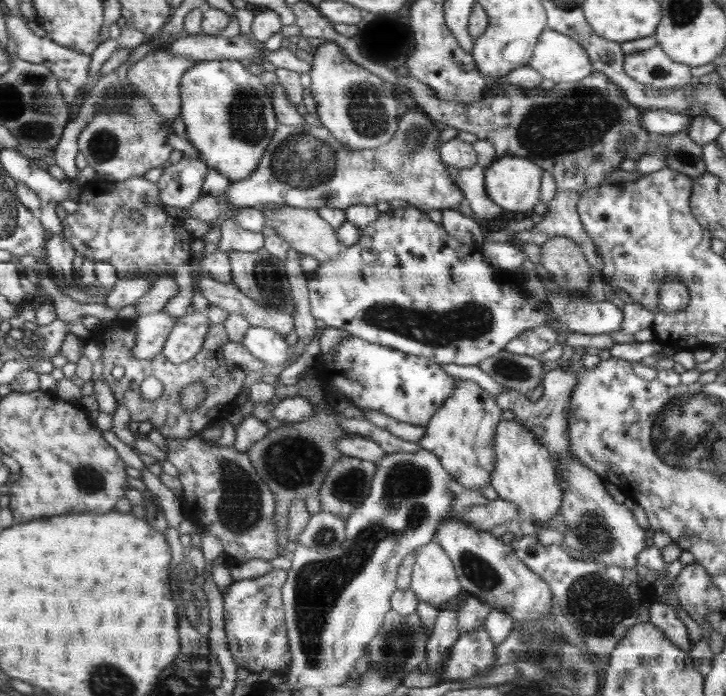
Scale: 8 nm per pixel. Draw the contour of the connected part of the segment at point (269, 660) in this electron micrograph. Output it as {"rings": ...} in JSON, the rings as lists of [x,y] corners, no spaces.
{"rings":[[[273,568],[257,578],[233,581],[222,594],[225,634],[237,668],[268,675],[289,666],[291,652],[287,642],[287,627],[281,599],[286,580],[286,570]]]}

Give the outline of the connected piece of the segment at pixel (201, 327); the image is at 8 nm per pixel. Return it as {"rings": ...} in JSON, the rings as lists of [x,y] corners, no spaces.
{"rings":[[[208,310],[183,315],[172,326],[161,353],[174,364],[190,363],[202,351],[209,330]]]}

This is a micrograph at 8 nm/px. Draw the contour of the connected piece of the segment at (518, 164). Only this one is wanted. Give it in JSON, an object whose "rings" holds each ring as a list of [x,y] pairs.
{"rings":[[[504,156],[495,160],[485,169],[485,189],[491,202],[498,204],[502,209],[512,212],[524,212],[529,214],[534,205],[540,203],[540,180],[542,168],[526,157]]]}

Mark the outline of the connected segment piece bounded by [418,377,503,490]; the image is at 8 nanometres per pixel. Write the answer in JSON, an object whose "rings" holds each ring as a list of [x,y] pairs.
{"rings":[[[456,378],[456,387],[448,395],[448,399],[440,405],[434,416],[426,425],[426,432],[419,440],[422,449],[430,451],[438,456],[444,470],[450,474],[453,482],[460,489],[478,489],[490,484],[491,472],[488,466],[478,464],[476,456],[476,434],[480,422],[500,422],[503,410],[496,403],[496,399],[490,396],[486,389],[478,386],[472,379]]]}

